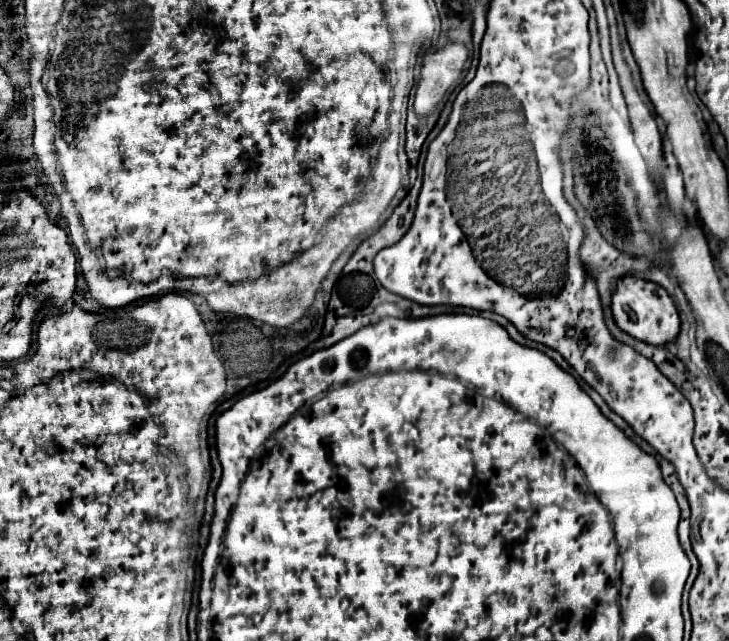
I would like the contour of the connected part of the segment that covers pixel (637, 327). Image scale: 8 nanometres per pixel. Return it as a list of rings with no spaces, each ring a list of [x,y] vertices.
[[[623,277],[617,285],[613,285],[611,309],[613,309],[613,319],[617,327],[639,341],[645,341],[651,345],[665,345],[667,341],[673,341],[679,333],[679,315],[677,315],[675,303],[667,295],[667,291],[657,283]]]

